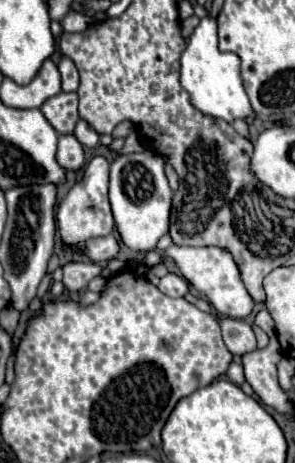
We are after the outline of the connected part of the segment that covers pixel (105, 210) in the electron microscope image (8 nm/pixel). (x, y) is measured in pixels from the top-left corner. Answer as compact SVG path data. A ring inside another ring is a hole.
M93 157L87 163L87 169L83 173L83 179L71 187L67 197L57 207L57 225L61 239L69 245L83 247L87 239L93 237L105 237L113 233L113 213L107 199L107 185L109 185L109 161L105 157Z

